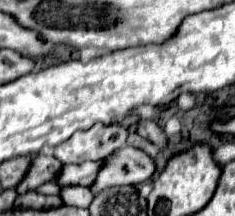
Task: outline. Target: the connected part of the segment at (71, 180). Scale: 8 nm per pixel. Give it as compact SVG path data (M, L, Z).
M83 162L83 164L67 164L61 168L61 174L55 178L59 186L89 186L99 170L101 162Z

